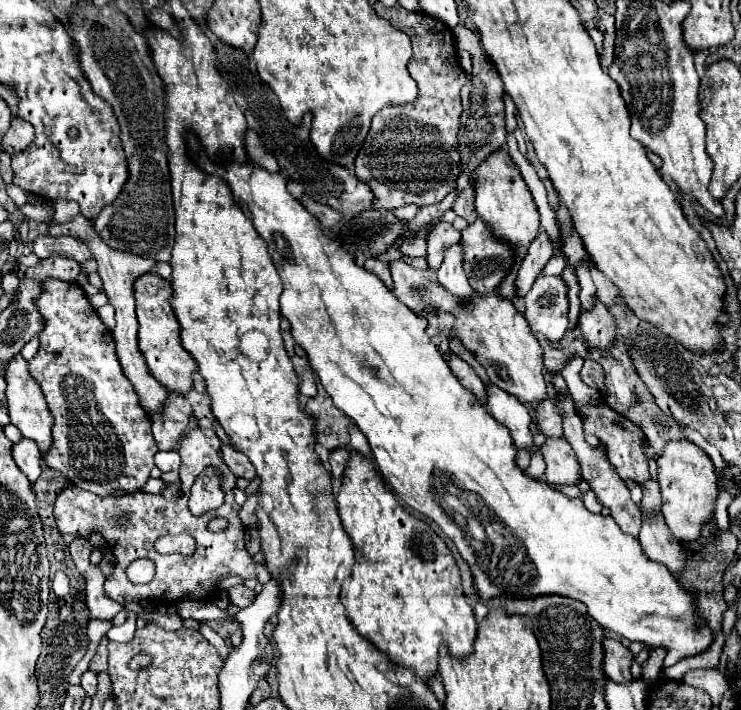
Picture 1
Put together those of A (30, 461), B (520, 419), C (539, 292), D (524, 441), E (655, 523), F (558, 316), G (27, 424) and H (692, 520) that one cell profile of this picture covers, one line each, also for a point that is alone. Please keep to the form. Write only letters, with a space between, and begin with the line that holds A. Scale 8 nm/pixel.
A
B D
C F
E
G
H

